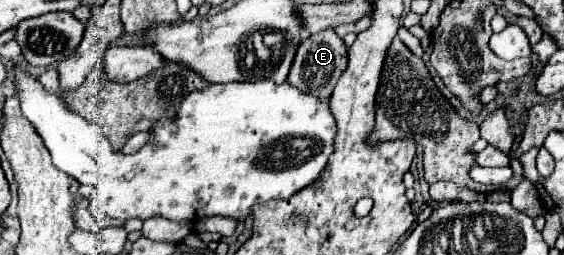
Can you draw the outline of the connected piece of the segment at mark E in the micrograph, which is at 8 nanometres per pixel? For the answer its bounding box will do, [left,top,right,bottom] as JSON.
[287,30,347,98]

